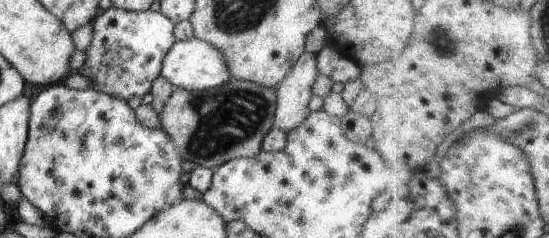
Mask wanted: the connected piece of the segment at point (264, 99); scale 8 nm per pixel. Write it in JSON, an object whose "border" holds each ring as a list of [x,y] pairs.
{"border":[[[228,78],[221,86],[188,91],[176,88],[163,104],[159,113],[160,128],[167,133],[182,161],[210,169],[232,158],[251,158],[261,149],[263,137],[273,127],[277,93],[275,87],[265,88],[244,80]]]}

